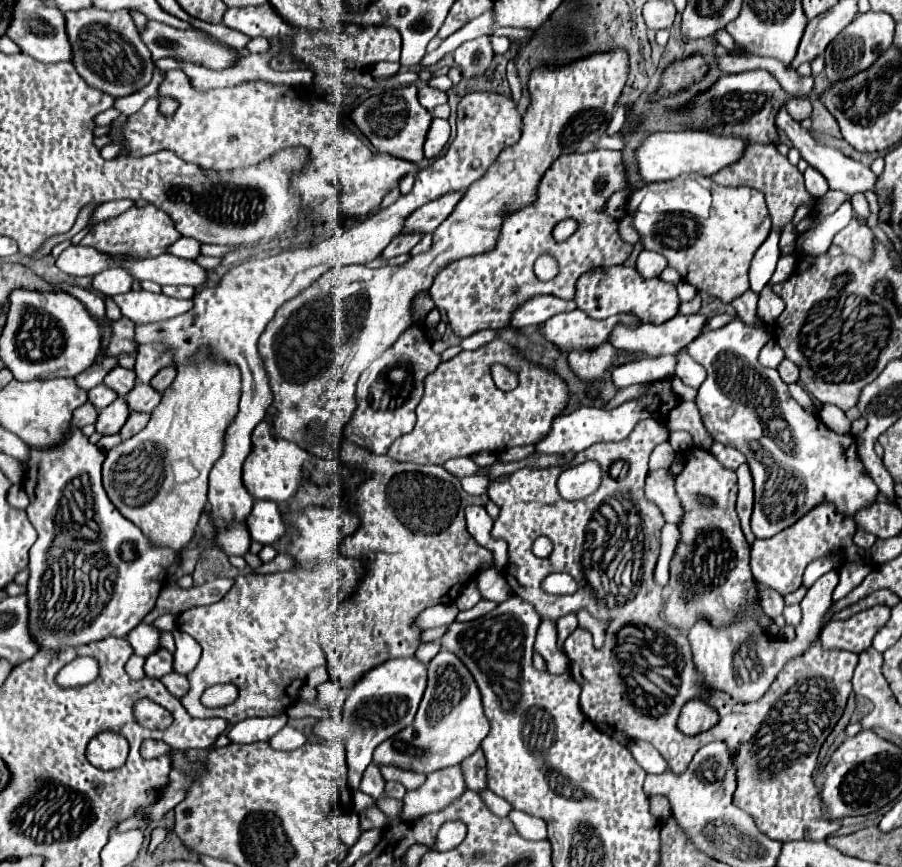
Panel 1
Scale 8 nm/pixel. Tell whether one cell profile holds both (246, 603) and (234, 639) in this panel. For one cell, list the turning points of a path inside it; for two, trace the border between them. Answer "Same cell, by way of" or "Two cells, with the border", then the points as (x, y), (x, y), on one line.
Same cell, by way of (236, 634)

